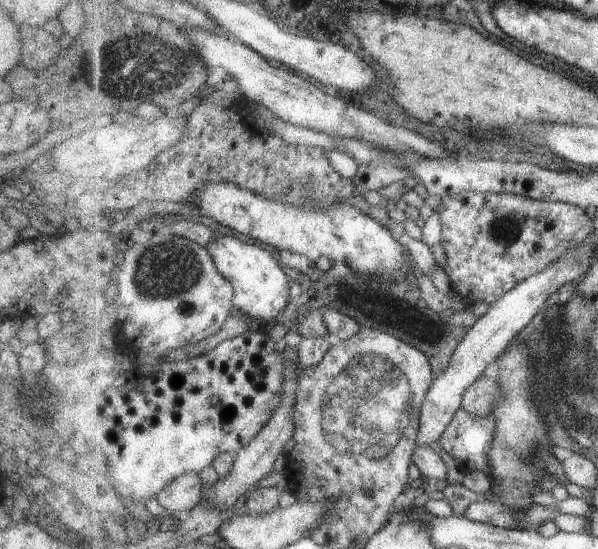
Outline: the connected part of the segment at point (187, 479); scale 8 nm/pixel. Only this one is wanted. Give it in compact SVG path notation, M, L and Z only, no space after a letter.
M187 472L170 482L157 497L157 502L165 508L165 513L188 513L203 496L205 486L197 472Z

